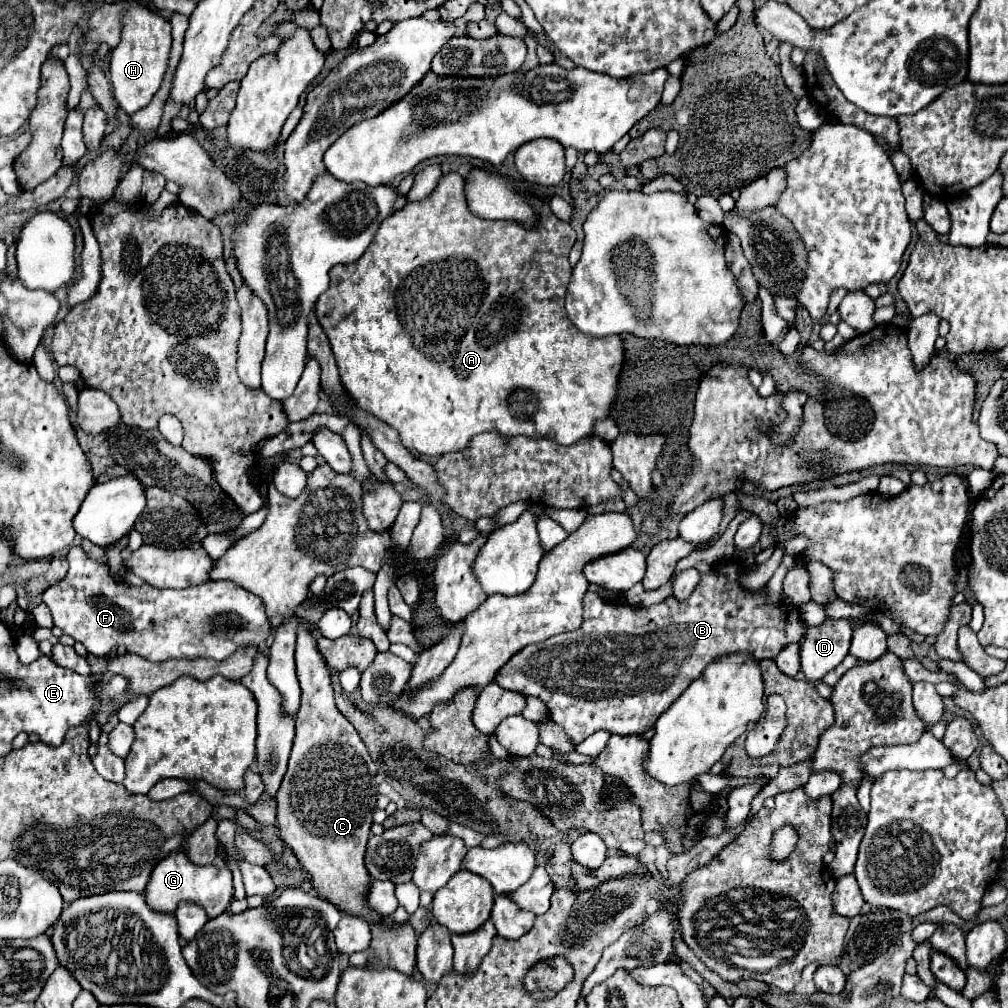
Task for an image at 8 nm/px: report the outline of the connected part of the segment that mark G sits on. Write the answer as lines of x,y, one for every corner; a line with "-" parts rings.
175,851
155,865
143,895
145,895
145,903
157,913
175,913
175,909
181,901
193,901
193,903
201,905
213,919
227,911
229,901
233,897
231,871
227,865
221,865
221,867
193,865
181,851

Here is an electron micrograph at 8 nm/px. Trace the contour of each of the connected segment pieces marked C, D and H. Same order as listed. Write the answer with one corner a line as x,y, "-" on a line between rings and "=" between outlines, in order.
297,619
297,649
295,649
297,677
301,683
301,709
295,717
295,741
289,757
289,767
283,777
281,789
277,791
277,827
279,837
287,847
297,855
301,865
311,873
311,883
319,897
333,901
339,909
349,915
365,917
367,921
381,921
377,913
365,913
365,905
361,905
359,895
365,885
369,885
371,877
365,869
365,847
369,839
369,829
373,823
373,813
377,809
377,783
371,783
377,775
377,767
371,761
365,743
361,741
355,727
339,713
333,701
331,687
331,669
325,663
323,655
317,649
317,631
305,619
=
825,619
821,625
817,627
807,627
801,639
801,671
809,681
821,681
831,669
835,669
845,655
849,653
849,645
851,645
851,635
853,635
853,623
849,619
=
133,5
123,15
123,33
119,45
113,49
111,57
111,89
113,97
119,103
121,111
127,115
137,113
139,109
147,107
153,95
159,91
171,57
171,25
155,11
145,5

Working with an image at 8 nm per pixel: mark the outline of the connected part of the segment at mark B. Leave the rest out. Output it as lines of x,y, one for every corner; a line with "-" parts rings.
729,559
715,565
711,573
701,573
697,587
685,601
667,597
651,607
609,603
601,599
599,593
587,591
583,597
583,625
577,631
525,645
497,671
495,681
503,689
545,701
549,717
559,723
575,743
585,741
597,731
641,735
649,731
659,715
719,657
751,653
755,659
773,659
785,645
801,639
801,629
805,627
799,611
785,603
771,603
765,589
745,589
739,583
741,571
743,563

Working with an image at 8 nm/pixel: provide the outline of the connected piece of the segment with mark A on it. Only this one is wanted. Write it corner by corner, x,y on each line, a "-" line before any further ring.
459,173
443,175
435,191
417,203
405,205
405,209
395,211
389,215
381,227
377,229
371,245
365,249
365,253
347,265
335,265
331,275
329,289
321,295
319,301
319,325
329,337
331,351
335,355
341,383
345,385
345,391
353,397
353,401
363,409
365,413
373,413
379,421
393,427
403,445
407,449
415,449
421,455
427,457
441,457
447,453
457,453
467,449
469,441
475,435
497,431
501,437
519,437
525,435
529,439
551,439
561,445
573,445
585,437
591,437
595,433
595,423
611,417
611,405
617,395
617,383
621,365
625,361
625,347
621,337
585,337
585,333
579,333
573,323
567,319
563,301
565,301
565,289
571,277
571,265
569,265
569,251
575,243
575,231
567,221
561,221
553,215
547,203
539,201
537,197
529,197
529,207
535,211
535,225
533,229
523,227
517,221
489,221
481,219
471,213
465,197
465,179

